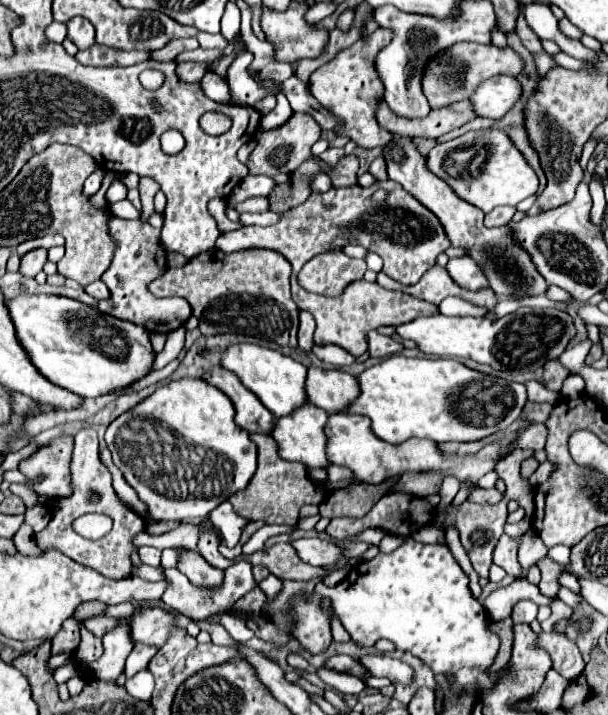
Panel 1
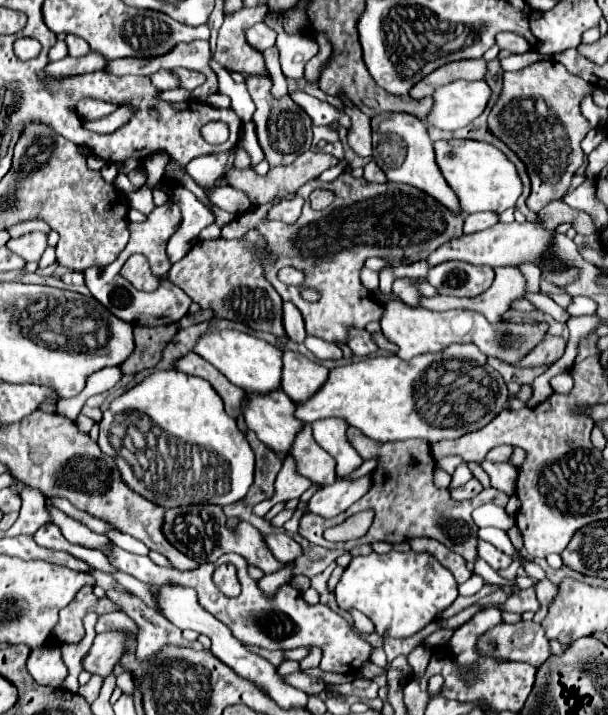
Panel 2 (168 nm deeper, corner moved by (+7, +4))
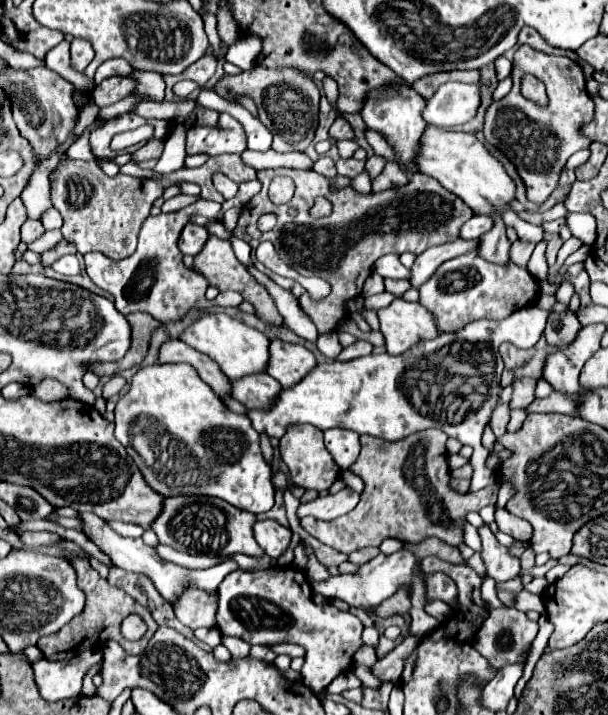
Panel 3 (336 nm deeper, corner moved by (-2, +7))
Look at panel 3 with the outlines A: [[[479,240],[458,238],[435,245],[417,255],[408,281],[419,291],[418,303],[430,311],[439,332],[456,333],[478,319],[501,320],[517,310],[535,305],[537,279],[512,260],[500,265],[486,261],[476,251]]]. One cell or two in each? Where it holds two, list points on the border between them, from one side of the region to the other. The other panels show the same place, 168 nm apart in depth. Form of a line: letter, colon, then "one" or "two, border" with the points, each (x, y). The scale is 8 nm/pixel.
A: two, border (475, 250), (471, 249), (443, 262), (418, 290)

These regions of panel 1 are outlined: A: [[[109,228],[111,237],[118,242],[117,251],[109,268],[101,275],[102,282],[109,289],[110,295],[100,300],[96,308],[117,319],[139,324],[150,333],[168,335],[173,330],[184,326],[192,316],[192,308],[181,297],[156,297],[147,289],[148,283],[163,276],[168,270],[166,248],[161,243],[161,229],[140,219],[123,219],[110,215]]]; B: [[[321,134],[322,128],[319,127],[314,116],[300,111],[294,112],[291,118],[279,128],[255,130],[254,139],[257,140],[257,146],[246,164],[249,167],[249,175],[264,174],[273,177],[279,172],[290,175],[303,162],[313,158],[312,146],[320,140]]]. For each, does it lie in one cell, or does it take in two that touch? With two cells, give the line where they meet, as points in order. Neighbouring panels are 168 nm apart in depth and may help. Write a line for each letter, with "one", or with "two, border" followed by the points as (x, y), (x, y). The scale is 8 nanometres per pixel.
A: one
B: one

